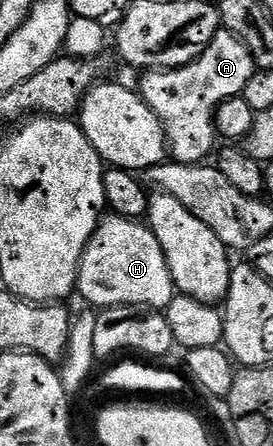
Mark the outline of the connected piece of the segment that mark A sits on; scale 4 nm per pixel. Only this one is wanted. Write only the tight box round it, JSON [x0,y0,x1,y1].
[140,29,256,165]

